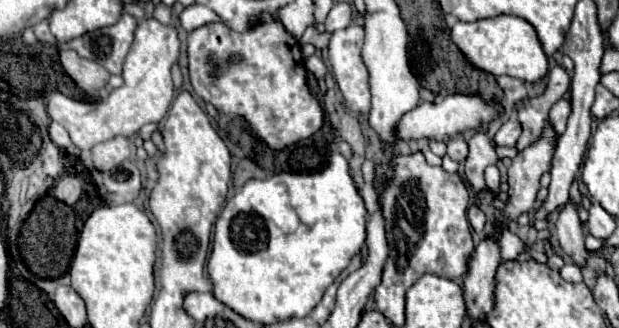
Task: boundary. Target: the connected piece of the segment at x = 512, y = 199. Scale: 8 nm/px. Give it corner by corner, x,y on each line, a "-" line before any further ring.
546,119
540,137
512,159
512,165
508,167
508,185
510,185
508,195
510,197
506,201
506,209
502,211
506,221
508,219
518,219
518,215
528,213
532,209
532,205
536,201
536,193
540,189
540,177
542,177
542,173
550,171
550,167
552,167
552,157
554,157
556,145
558,145
558,135
556,135
554,127
550,125
550,121

